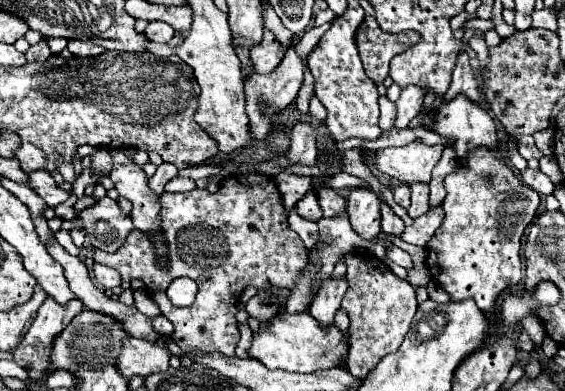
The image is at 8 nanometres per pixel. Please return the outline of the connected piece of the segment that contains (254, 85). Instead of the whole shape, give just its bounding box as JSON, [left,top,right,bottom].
[246,49,306,141]

